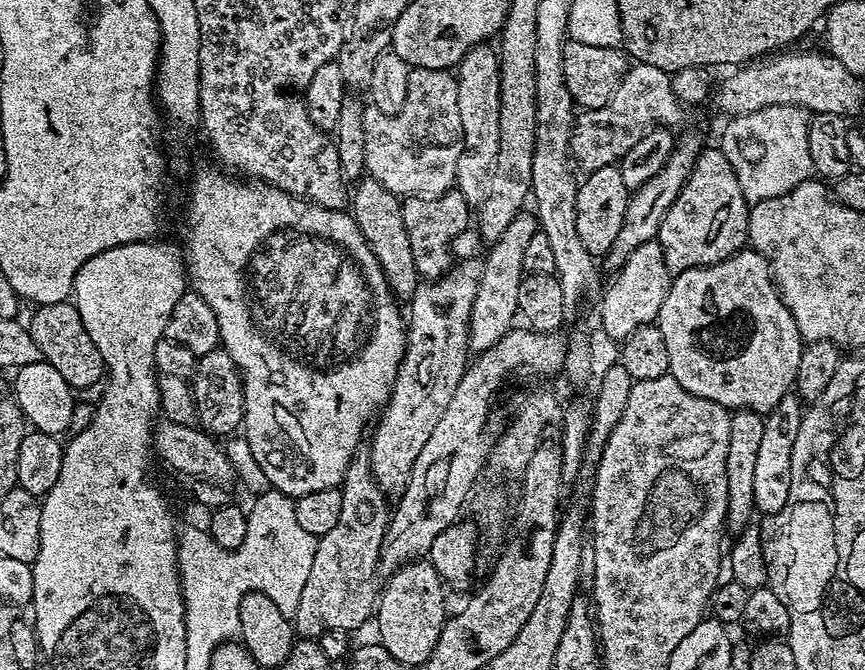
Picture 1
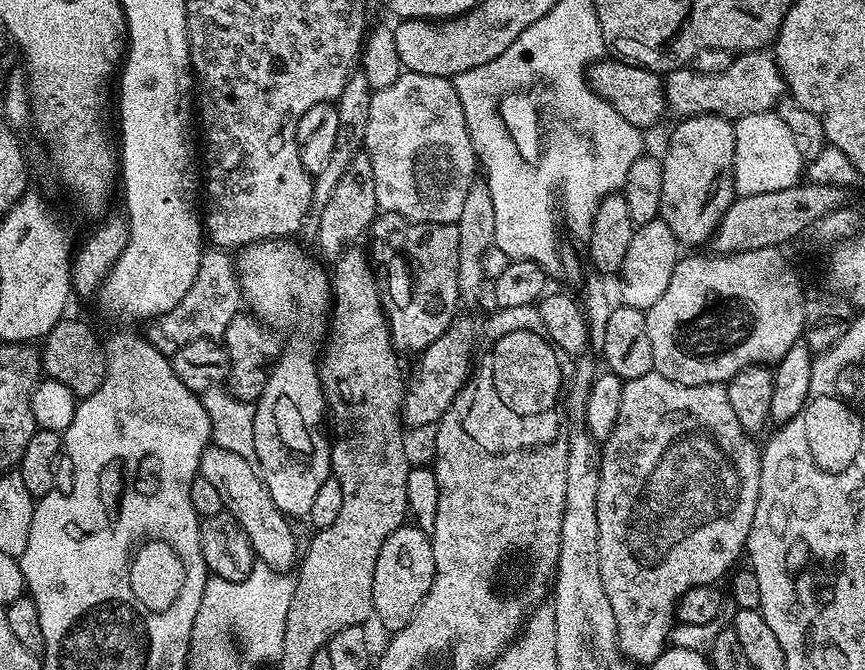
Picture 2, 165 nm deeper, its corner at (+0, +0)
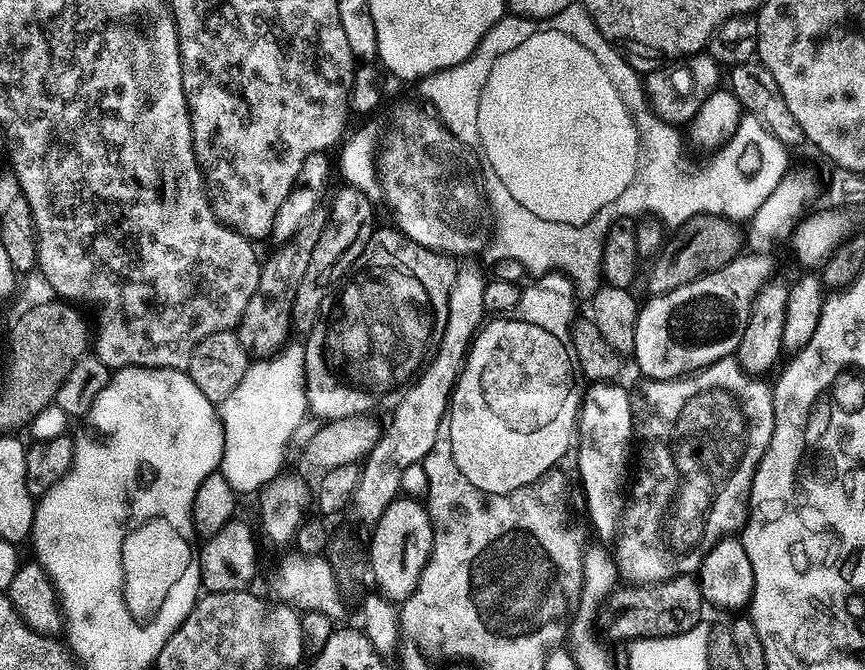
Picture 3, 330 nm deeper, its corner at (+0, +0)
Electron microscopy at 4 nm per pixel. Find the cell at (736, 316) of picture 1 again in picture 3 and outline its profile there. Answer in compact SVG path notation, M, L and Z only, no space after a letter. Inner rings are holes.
M741 254L722 266L722 270L714 270L694 282L686 282L686 286L678 286L678 290L652 296L649 304L645 303L641 307L634 334L634 359L640 367L641 377L649 380L678 380L681 376L709 368L714 362L729 359L742 342L756 296L773 279L772 258L768 254Z

